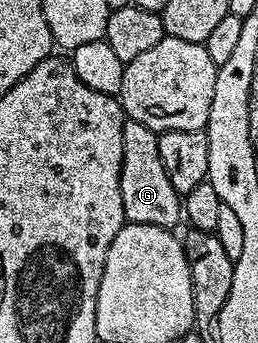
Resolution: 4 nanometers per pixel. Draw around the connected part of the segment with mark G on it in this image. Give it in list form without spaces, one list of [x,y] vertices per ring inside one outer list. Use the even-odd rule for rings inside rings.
[[[127,120],[122,129],[122,143],[124,152],[120,172],[120,200],[124,200],[127,223],[174,228],[178,221],[183,221],[184,202],[168,181],[168,172],[164,172],[158,134],[144,124]]]

